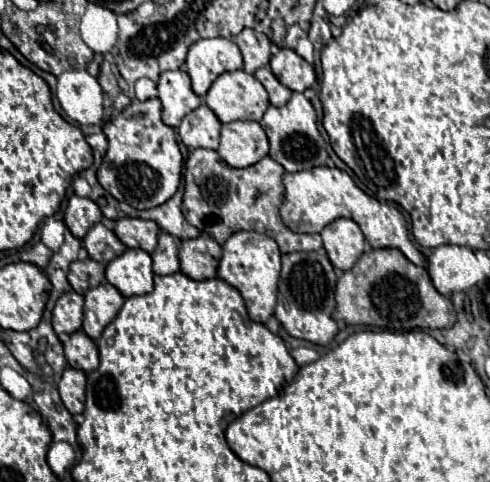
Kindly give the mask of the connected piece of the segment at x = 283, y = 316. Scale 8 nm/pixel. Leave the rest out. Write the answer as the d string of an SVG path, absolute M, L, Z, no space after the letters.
M289 252L281 256L281 280L277 294L275 318L283 324L283 328L295 336L313 344L329 344L337 334L337 322L331 318L335 310L335 268L329 264L325 252Z

